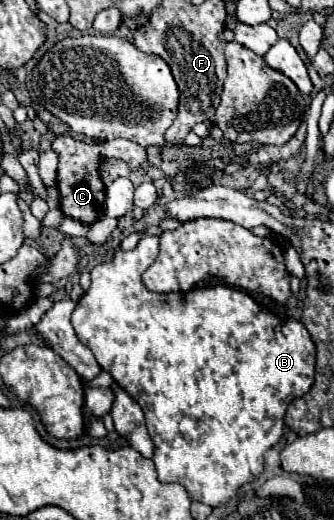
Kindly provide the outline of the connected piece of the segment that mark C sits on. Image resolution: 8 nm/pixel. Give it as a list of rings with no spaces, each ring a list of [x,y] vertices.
[[[56,136],[50,142],[50,150],[58,154],[58,174],[56,174],[56,188],[60,192],[60,212],[72,220],[78,220],[82,224],[92,226],[104,216],[104,182],[100,176],[100,166],[104,160],[124,160],[130,170],[140,170],[146,164],[146,148],[138,146],[136,142],[130,140],[108,140],[100,144],[88,144],[74,140],[72,136]]]

